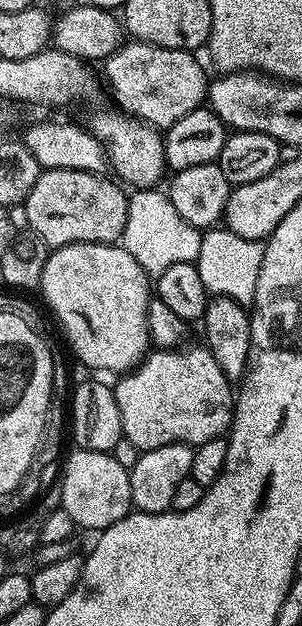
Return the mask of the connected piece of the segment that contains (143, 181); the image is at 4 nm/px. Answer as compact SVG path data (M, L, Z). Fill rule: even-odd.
M117 110L98 111L92 118L92 126L90 125L91 133L96 135L103 149L107 165L113 170L111 173L121 183L129 182L129 187L132 188L159 187L160 177L168 166L165 139L161 131L127 112Z

